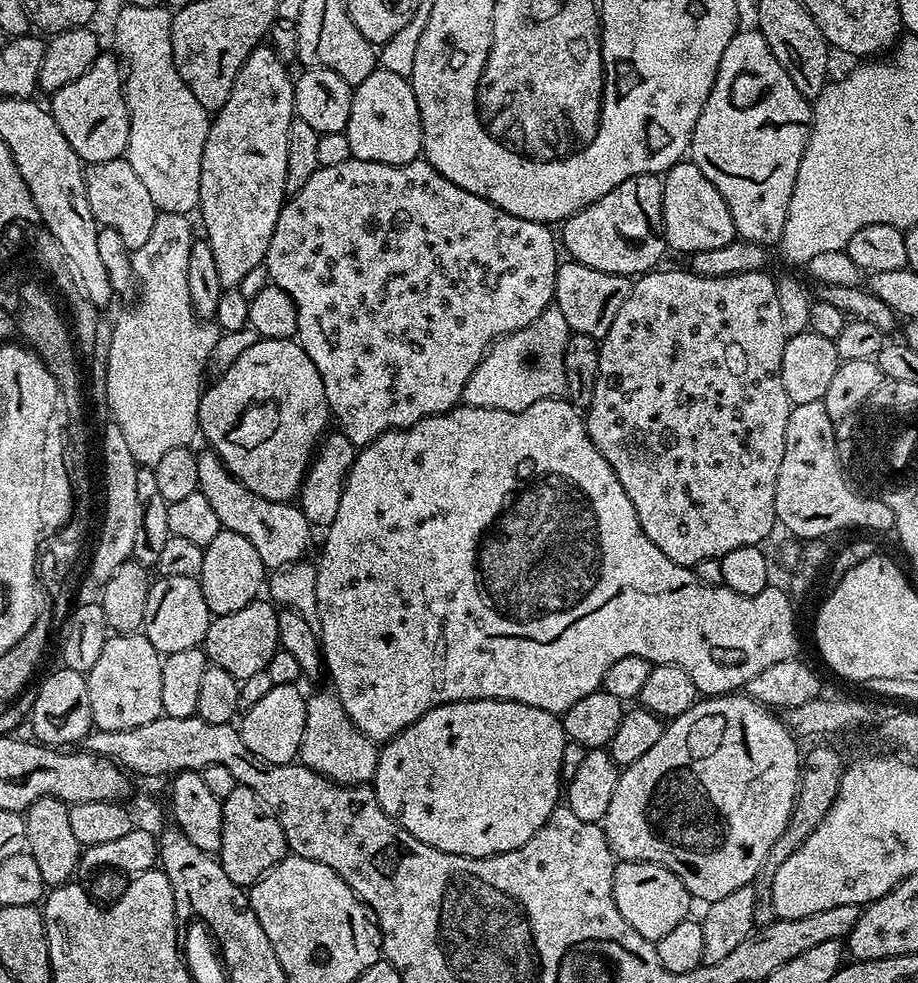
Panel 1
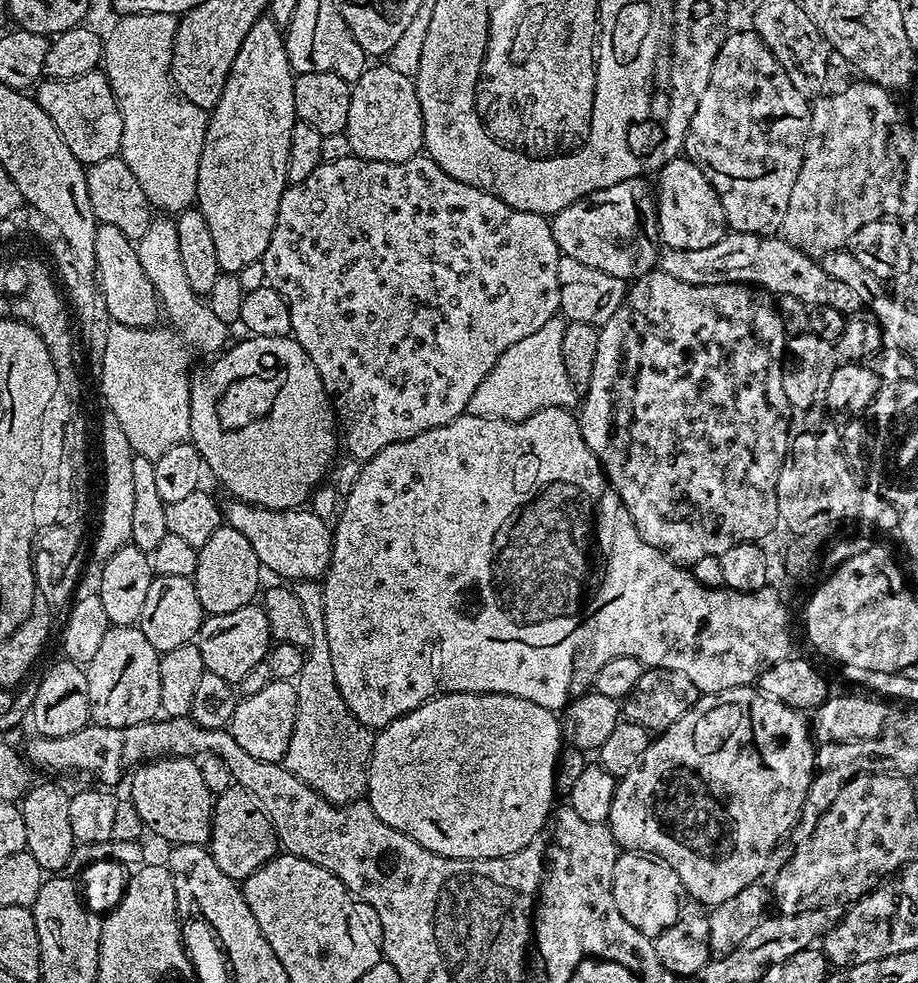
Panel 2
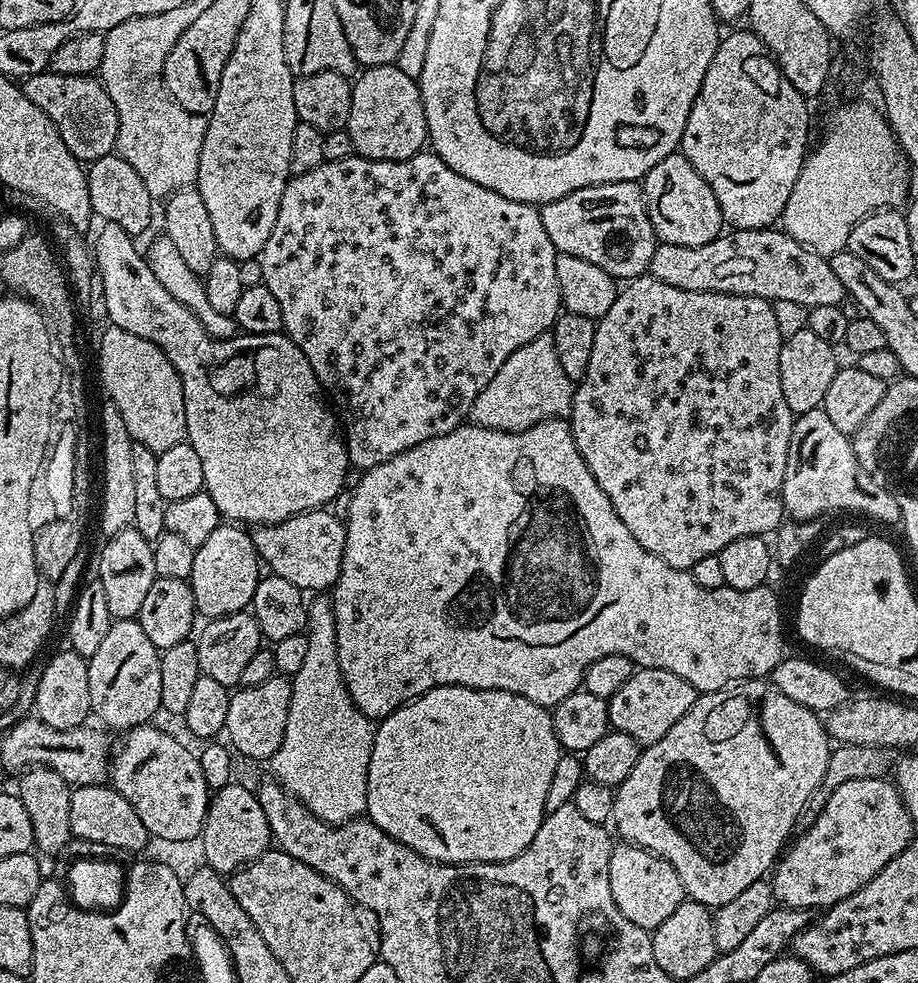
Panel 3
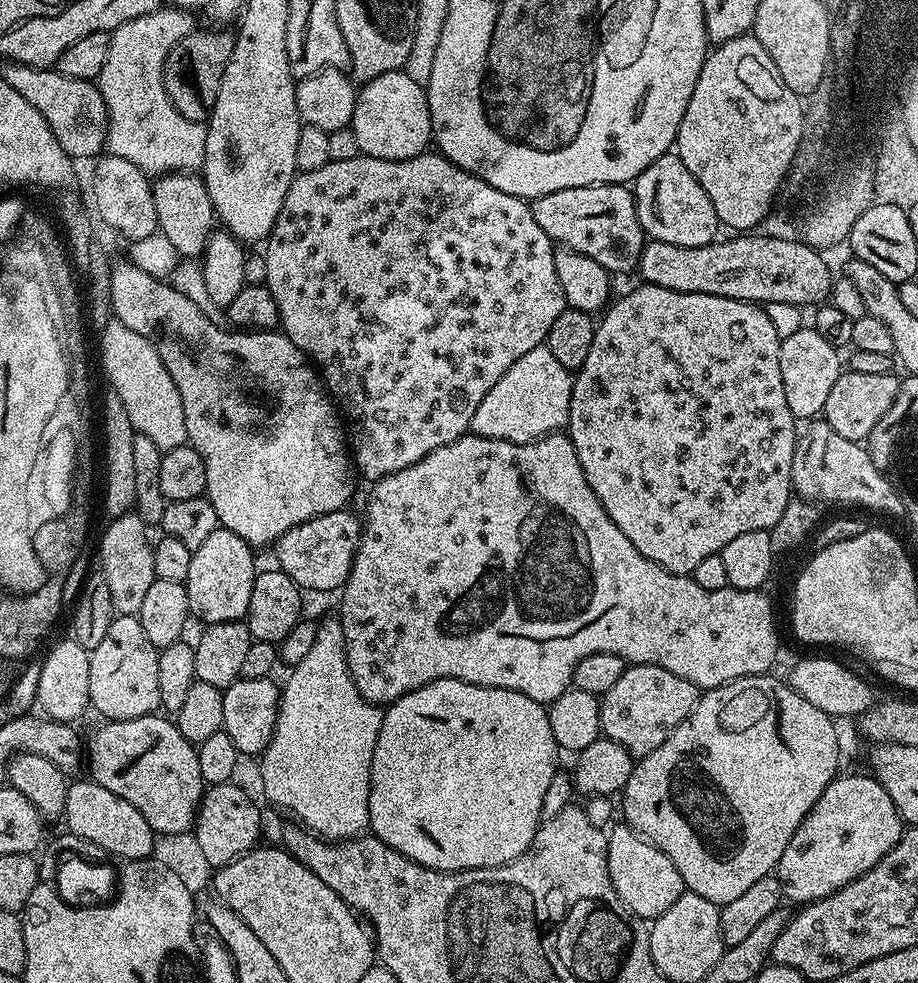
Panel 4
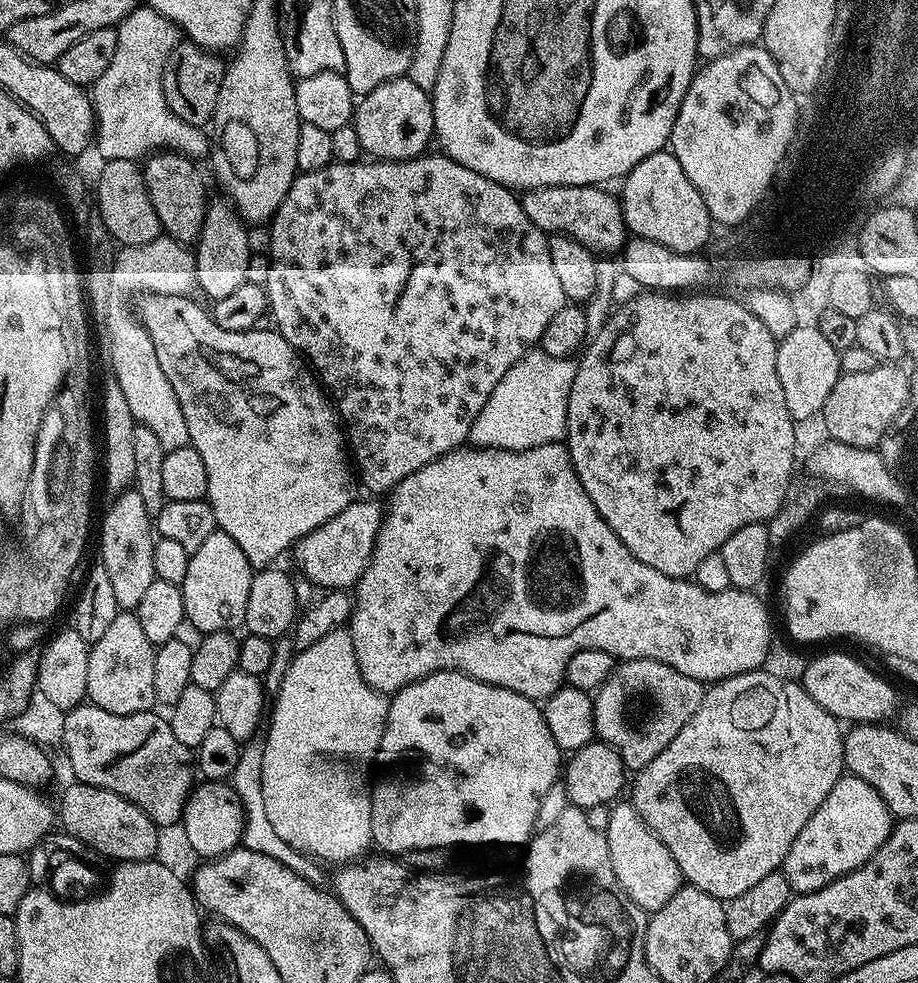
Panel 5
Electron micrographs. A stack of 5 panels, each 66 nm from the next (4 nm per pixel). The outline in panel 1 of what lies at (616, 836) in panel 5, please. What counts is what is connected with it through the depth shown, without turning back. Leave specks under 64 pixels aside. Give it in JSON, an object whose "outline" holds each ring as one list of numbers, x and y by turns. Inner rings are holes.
{"outline":[[622,860,617,863,612,883,614,902,618,906,618,914,642,934,642,938,658,941,666,938,678,922,689,919,688,912,694,905,694,897,686,890,686,886,670,870,661,864,651,864,641,860]]}

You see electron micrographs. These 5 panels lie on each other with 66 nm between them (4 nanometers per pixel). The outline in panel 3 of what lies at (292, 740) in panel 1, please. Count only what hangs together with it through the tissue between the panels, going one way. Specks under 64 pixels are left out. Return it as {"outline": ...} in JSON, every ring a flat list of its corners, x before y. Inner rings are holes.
{"outline":[[279,674,262,682,262,686,250,686,233,691,230,695,230,710,226,710,224,723,227,743,239,755,241,752,252,760,271,761,273,754,282,746,282,738,286,734,291,693,291,679]]}

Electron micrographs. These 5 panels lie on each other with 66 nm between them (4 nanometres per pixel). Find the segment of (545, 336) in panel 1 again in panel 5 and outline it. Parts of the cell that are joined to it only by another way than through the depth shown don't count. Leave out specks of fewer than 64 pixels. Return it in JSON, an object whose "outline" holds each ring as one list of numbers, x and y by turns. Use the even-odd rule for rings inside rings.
{"outline":[[539,350,527,352,506,374,502,374,502,382,494,386,494,394,482,406,482,414,474,418,474,426,470,426,467,443,474,448,497,448,510,452,534,450,534,446,561,443,568,434,568,399,570,386,574,386,574,374,577,361,566,358,550,358,550,354]]}

